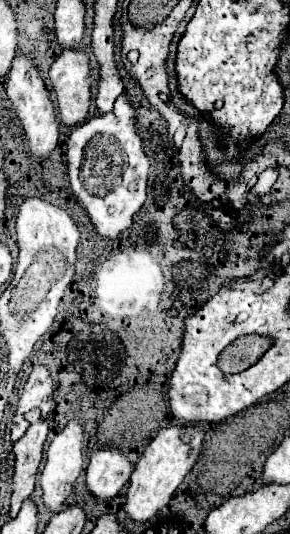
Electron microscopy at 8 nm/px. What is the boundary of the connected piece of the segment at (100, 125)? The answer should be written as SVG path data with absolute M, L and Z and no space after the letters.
M122 94L118 100L120 116L114 112L92 116L74 128L66 142L68 178L72 192L88 214L96 234L108 240L114 240L124 230L128 230L134 214L142 208L146 200L146 178L150 166L142 150L140 136L136 134L134 108L130 106L126 94Z

